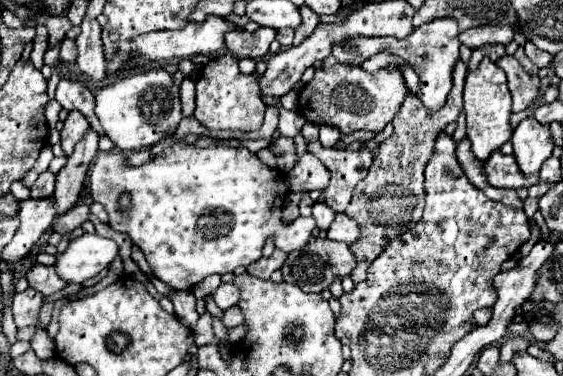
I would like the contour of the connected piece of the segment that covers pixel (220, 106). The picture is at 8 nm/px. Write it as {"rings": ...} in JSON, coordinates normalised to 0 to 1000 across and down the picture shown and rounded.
{"rings":[[[414,146],[382,152],[357,184],[350,210],[346,316],[371,348],[456,348],[467,327],[471,290],[474,279],[464,269],[460,221],[449,199],[432,199],[425,189]]]}

